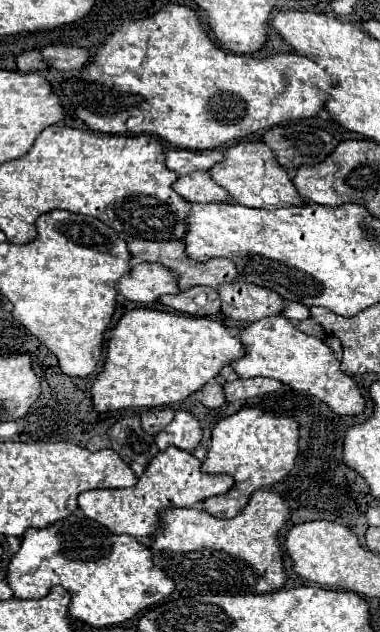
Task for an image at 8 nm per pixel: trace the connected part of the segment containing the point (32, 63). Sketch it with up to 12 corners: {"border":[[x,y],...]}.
{"border":[[39,50],[23,52],[17,58],[21,72],[45,70],[49,64]]}

